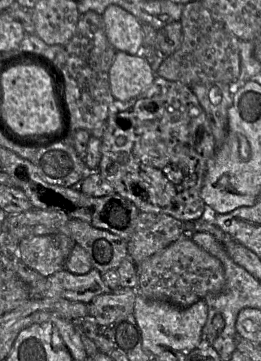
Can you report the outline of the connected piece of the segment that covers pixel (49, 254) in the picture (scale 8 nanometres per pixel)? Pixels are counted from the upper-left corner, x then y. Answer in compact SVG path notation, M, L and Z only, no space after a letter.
M53 235L29 236L18 242L20 260L44 277L64 267L66 258L61 253Z

